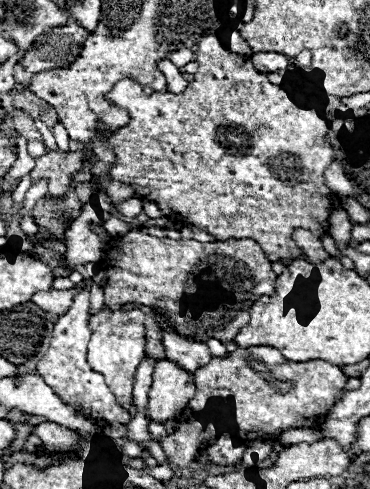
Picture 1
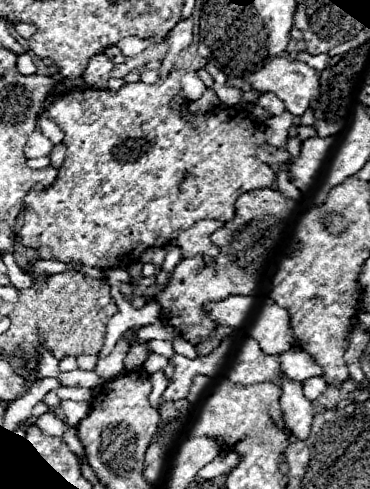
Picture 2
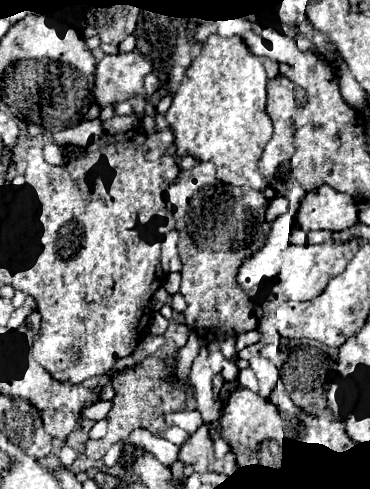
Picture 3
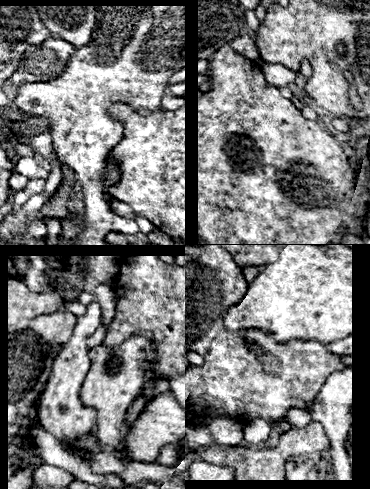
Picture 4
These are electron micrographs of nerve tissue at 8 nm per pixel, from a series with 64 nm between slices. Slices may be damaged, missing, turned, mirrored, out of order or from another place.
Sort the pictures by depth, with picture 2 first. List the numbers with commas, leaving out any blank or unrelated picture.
2, 3, 1, 4

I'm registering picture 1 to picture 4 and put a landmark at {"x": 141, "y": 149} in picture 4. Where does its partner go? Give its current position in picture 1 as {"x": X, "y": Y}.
{"x": 150, "y": 133}

